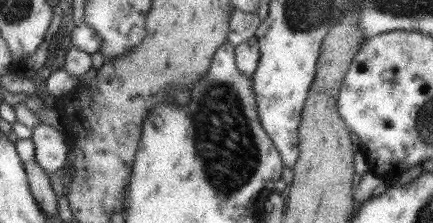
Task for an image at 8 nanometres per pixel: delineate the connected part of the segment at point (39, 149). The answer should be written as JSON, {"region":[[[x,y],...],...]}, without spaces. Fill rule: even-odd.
{"region":[[[38,123],[31,129],[35,162],[46,175],[65,166],[69,149],[68,140],[51,126]]]}

